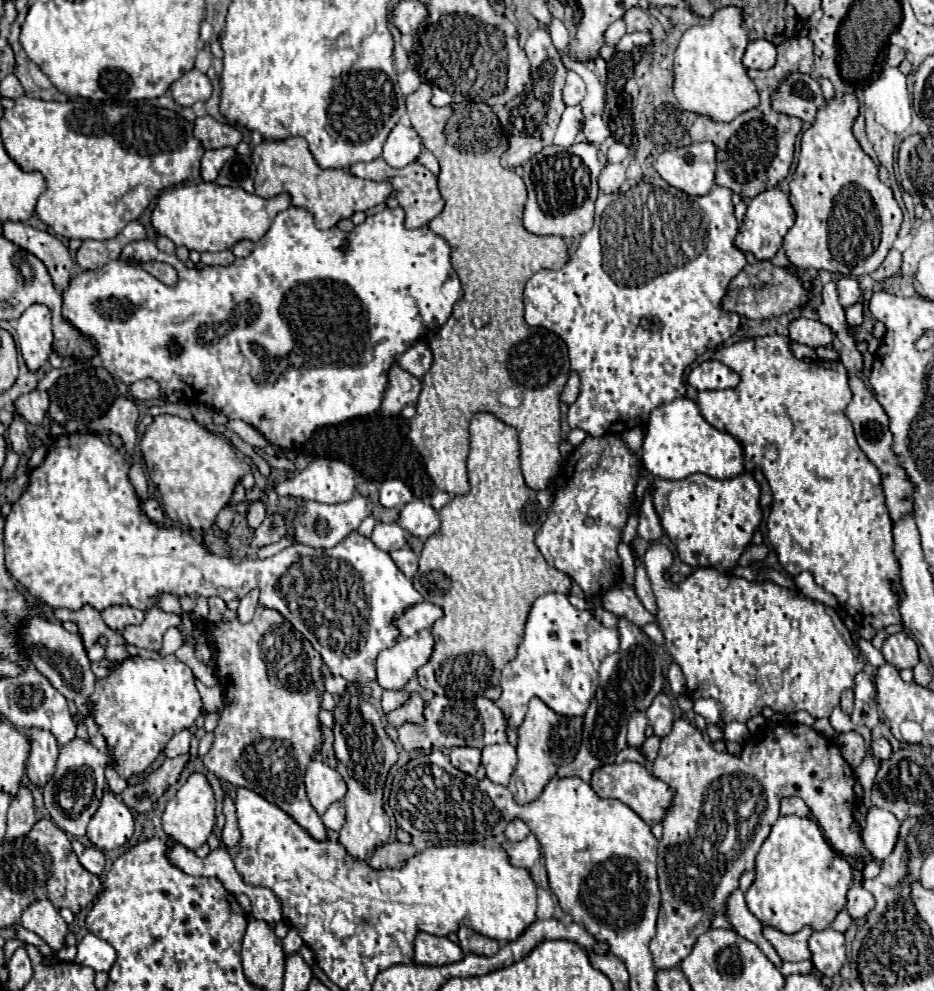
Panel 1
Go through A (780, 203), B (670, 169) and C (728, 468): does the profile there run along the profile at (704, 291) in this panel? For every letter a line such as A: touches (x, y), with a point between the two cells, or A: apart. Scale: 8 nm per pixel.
A: touches (736, 237)
B: touches (681, 189)
C: touches (661, 405)

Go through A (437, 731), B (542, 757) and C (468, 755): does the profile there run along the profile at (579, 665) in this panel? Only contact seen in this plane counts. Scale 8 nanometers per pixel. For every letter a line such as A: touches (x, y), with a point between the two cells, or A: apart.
A: touches (502, 712)
B: touches (549, 707)
C: apart

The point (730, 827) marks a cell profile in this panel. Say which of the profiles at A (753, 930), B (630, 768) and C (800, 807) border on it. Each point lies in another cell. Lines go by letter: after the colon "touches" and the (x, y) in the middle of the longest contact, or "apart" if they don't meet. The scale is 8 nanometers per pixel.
A: touches (727, 900)
B: touches (669, 785)
C: touches (801, 799)

